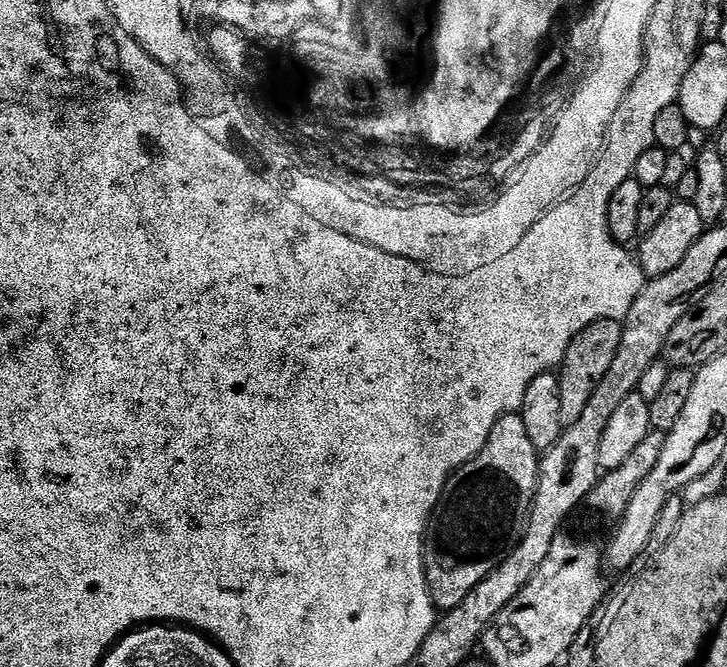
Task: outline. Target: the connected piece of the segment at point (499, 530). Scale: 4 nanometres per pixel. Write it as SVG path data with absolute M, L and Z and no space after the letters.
M505 414L490 430L484 449L449 475L442 485L431 516L426 521L424 537L424 577L433 597L444 599L445 609L458 606L472 589L479 570L491 570L508 555L518 536L518 525L536 495L536 477L540 470L538 449L526 434L523 415Z

